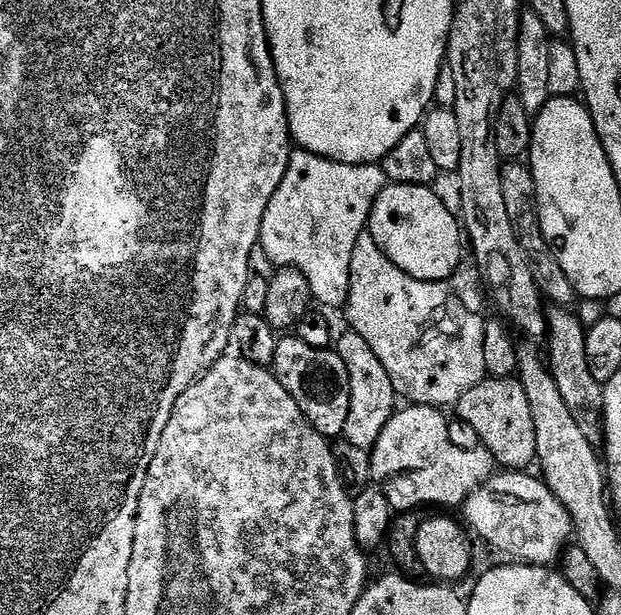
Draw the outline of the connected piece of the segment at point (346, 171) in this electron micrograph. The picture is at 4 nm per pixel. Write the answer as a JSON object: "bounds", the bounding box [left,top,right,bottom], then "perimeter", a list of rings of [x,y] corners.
{"bounds":[259,149,389,307],"perimeter":[[[293,149],[288,158],[286,176],[282,176],[282,184],[278,184],[278,192],[274,192],[266,208],[266,216],[262,216],[259,249],[264,249],[264,254],[273,262],[273,267],[293,266],[301,270],[310,280],[313,299],[321,307],[347,307],[350,260],[354,260],[354,244],[358,244],[358,236],[366,233],[368,218],[372,214],[374,204],[389,182],[383,165],[342,164],[312,154],[309,150]]]}

